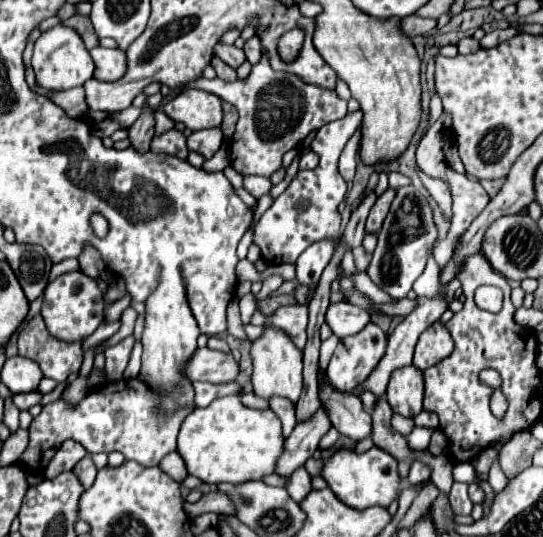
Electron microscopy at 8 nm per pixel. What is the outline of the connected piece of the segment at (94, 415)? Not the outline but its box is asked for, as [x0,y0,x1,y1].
[19,378,191,472]

